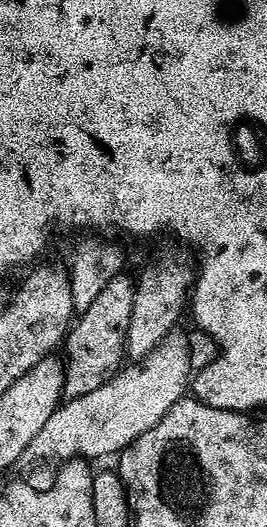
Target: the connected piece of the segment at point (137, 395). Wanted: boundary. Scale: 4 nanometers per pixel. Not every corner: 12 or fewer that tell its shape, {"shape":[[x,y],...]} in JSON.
{"shape":[[159,344],[61,403],[24,456],[123,452],[182,399],[183,346]]}

